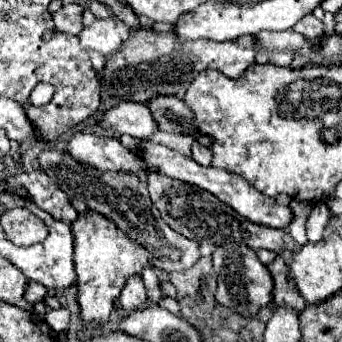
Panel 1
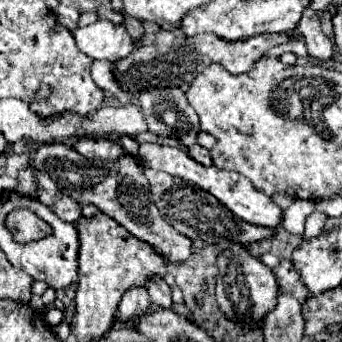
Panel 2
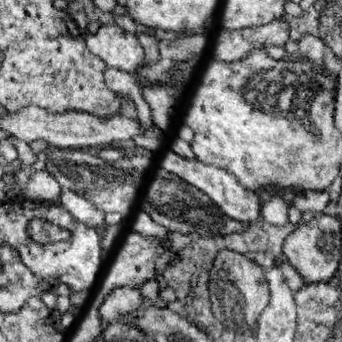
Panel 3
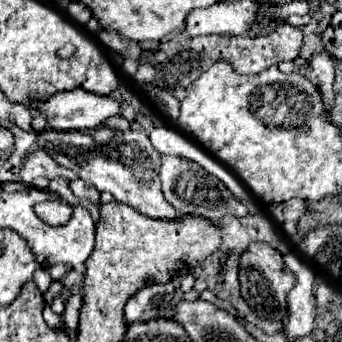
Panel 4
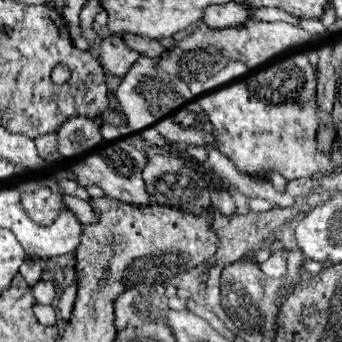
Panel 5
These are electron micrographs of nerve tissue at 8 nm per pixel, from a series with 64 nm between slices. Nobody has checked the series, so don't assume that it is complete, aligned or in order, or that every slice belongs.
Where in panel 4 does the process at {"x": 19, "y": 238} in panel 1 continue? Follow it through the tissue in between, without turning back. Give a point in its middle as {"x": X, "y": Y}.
{"x": 55, "y": 213}

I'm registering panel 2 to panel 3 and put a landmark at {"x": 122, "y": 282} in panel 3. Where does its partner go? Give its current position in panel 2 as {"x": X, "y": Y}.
{"x": 138, "y": 288}

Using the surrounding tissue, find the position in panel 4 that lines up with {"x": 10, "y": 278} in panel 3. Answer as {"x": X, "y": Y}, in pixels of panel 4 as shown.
{"x": 4, "y": 264}

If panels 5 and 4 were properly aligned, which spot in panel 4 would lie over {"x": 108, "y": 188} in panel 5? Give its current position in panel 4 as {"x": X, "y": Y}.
{"x": 124, "y": 191}

